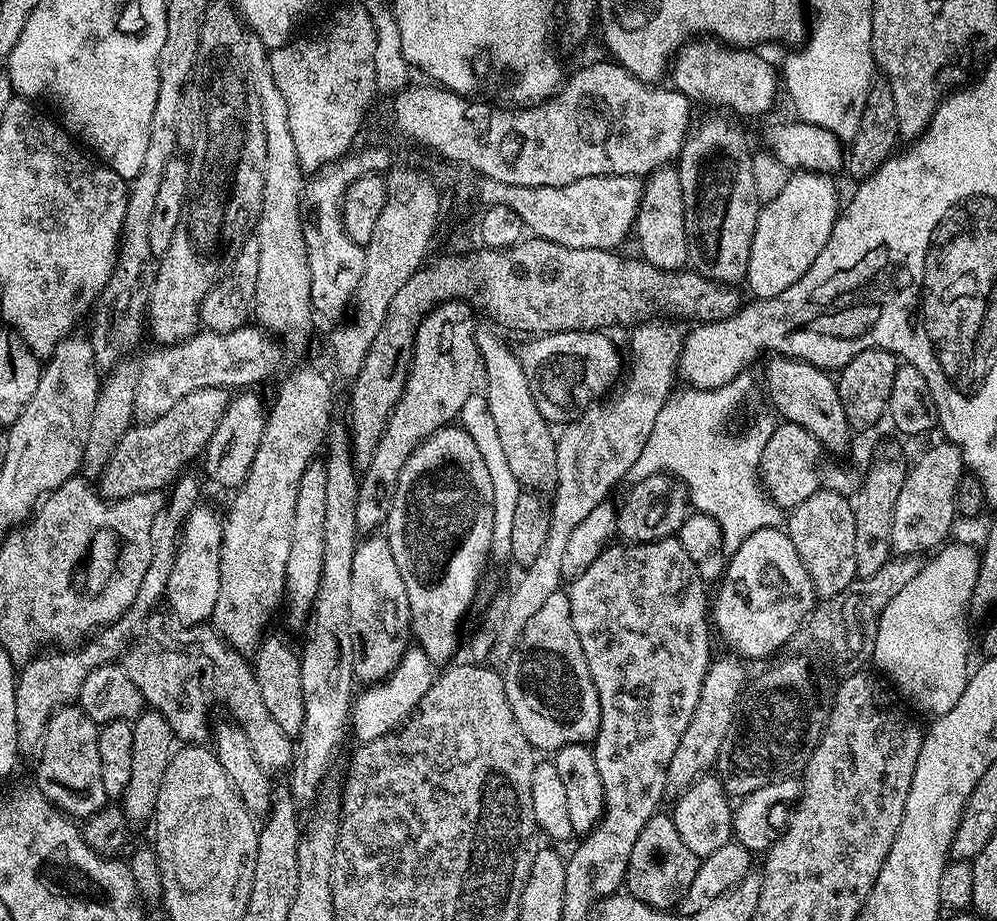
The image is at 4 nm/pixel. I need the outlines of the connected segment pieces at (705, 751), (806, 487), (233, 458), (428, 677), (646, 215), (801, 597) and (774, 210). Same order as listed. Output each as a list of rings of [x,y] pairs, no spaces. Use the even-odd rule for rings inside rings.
[[[717,655],[706,670],[706,678],[702,682],[702,690],[698,698],[698,706],[694,706],[694,718],[686,726],[686,734],[682,734],[682,742],[678,742],[678,750],[674,750],[674,758],[670,758],[668,767],[668,788],[683,790],[700,779],[713,767],[720,753],[720,747],[737,719],[738,701],[745,687],[745,665],[735,655]]]
[[[791,422],[777,423],[770,442],[766,442],[766,450],[762,450],[759,478],[764,485],[764,491],[779,508],[794,509],[806,502],[810,494],[818,491],[822,467],[820,456],[822,457],[822,449],[814,434]]]
[[[240,390],[237,391],[235,395],[231,397],[231,399],[229,399],[228,409],[225,410],[224,413],[222,414],[222,422],[218,422],[218,426],[216,427],[216,429],[214,429],[214,434],[210,434],[210,442],[207,444],[207,446],[204,447],[202,465],[204,464],[205,474],[208,475],[209,478],[212,479],[214,483],[221,484],[222,487],[229,488],[229,490],[235,490],[239,488],[240,485],[243,484],[244,479],[248,477],[248,475],[250,474],[250,466],[254,462],[254,454],[258,454],[258,442],[262,438],[262,430],[264,429],[264,422],[266,419],[266,412],[265,412],[266,404],[263,404],[263,402],[260,401],[259,398],[256,397],[255,394],[252,392],[255,391]]]
[[[418,646],[409,647],[404,657],[398,662],[398,666],[385,680],[378,684],[365,687],[364,693],[357,695],[352,702],[352,714],[350,717],[350,732],[357,736],[357,741],[363,742],[382,738],[386,729],[399,720],[401,715],[417,702],[422,700],[426,690],[430,690],[434,679],[434,665],[430,658]]]
[[[672,166],[658,168],[643,181],[643,185],[644,193],[634,229],[634,236],[640,239],[639,255],[647,264],[653,264],[663,272],[679,272],[689,263],[679,171]]]
[[[767,528],[766,530],[758,530],[754,534],[750,534],[750,538],[746,538],[746,542],[742,542],[742,546],[738,546],[736,552],[731,553],[727,557],[726,567],[722,579],[719,581],[716,596],[714,592],[714,599],[710,604],[710,620],[716,628],[720,631],[720,636],[724,639],[724,644],[729,653],[735,654],[737,657],[743,658],[745,661],[748,660],[760,660],[763,656],[768,656],[771,652],[779,653],[784,643],[795,634],[796,631],[805,627],[806,621],[811,617],[812,609],[816,607],[818,603],[818,597],[814,586],[810,582],[810,574],[806,570],[806,566],[802,566],[802,558],[798,558],[798,550],[794,550],[794,542],[790,542],[787,531],[781,530],[780,528]]]
[[[797,171],[789,175],[778,196],[761,207],[750,242],[746,277],[746,285],[755,299],[774,298],[790,290],[814,266],[814,258],[822,254],[822,246],[826,246],[826,238],[830,238],[830,230],[834,230],[836,217],[842,211],[842,199],[832,180],[835,179],[831,175],[822,172]]]

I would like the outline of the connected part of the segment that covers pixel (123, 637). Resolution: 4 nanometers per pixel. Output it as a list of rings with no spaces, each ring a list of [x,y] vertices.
[[[181,475],[171,485],[170,499],[165,503],[154,533],[152,561],[146,570],[146,578],[142,578],[142,586],[138,586],[138,598],[134,598],[124,619],[117,620],[115,624],[110,624],[107,628],[99,629],[91,639],[71,650],[41,651],[33,660],[28,661],[19,669],[16,678],[16,721],[18,722],[18,746],[21,753],[35,753],[39,749],[44,743],[44,731],[53,712],[57,708],[79,701],[82,682],[86,682],[86,674],[90,674],[90,670],[98,666],[113,663],[130,643],[130,637],[133,635],[131,634],[132,624],[146,619],[151,614],[152,607],[159,600],[161,603],[165,599],[170,582],[170,570],[174,570],[174,558],[182,525],[189,512],[201,503],[200,484],[194,477],[188,475]]]

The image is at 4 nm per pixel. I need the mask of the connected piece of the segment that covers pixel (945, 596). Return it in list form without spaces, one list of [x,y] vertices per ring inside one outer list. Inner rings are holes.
[[[945,543],[931,557],[933,560],[929,564],[927,561],[895,598],[890,598],[890,606],[880,615],[872,651],[871,663],[877,664],[896,683],[897,690],[928,718],[946,714],[958,703],[970,675],[968,603],[971,605],[976,595],[981,553],[968,544],[952,543]]]

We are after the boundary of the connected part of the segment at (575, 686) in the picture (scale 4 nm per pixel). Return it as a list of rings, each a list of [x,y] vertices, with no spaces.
[[[567,591],[550,594],[529,618],[502,675],[510,710],[533,748],[552,754],[567,744],[591,745],[595,741],[600,729],[598,690],[588,673],[582,642],[574,634]]]

